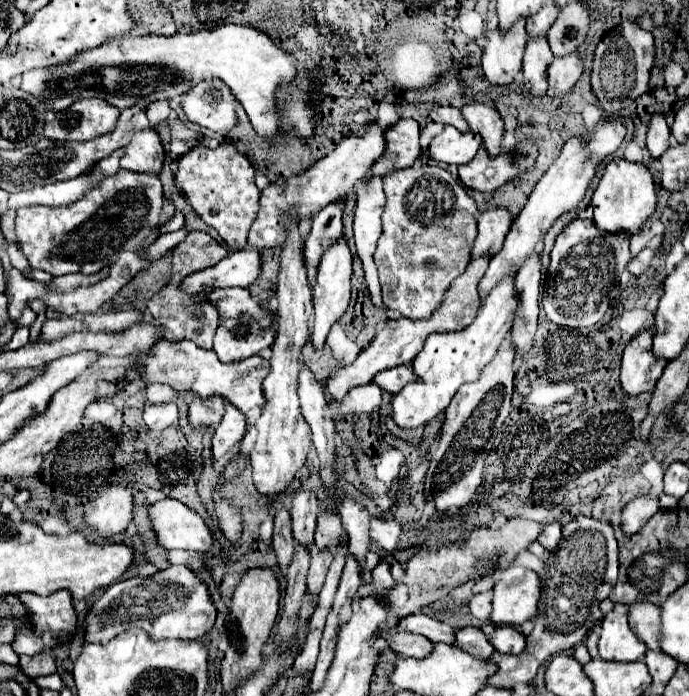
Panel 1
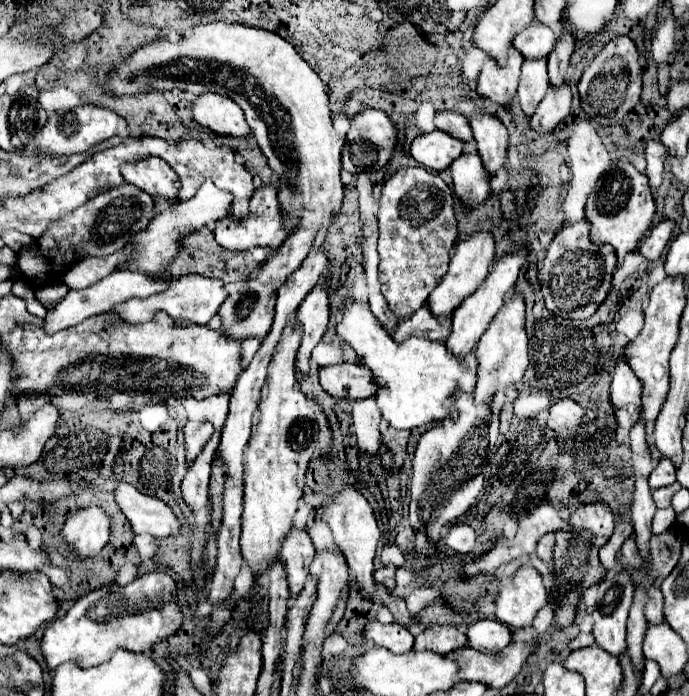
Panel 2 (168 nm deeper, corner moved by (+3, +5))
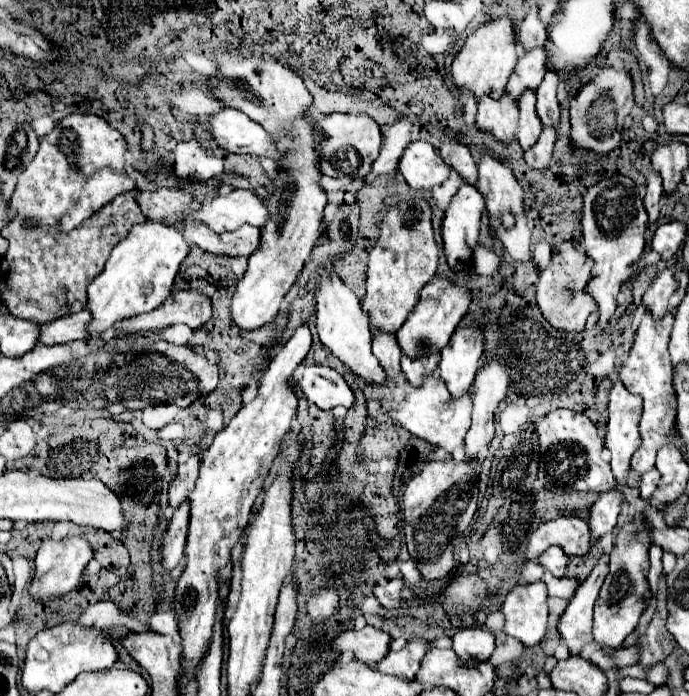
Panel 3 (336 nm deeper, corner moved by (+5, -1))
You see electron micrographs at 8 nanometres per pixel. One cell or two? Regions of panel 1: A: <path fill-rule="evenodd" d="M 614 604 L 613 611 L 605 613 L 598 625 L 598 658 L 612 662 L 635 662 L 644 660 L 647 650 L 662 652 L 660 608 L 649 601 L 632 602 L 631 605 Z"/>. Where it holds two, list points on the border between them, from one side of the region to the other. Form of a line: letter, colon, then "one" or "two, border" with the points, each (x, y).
A: two, border (628, 605), (628, 626), (648, 649)

